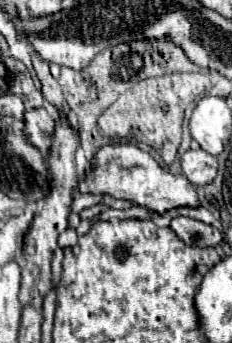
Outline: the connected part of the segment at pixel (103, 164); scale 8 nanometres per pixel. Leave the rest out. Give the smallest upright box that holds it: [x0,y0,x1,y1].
[78,143,200,213]

